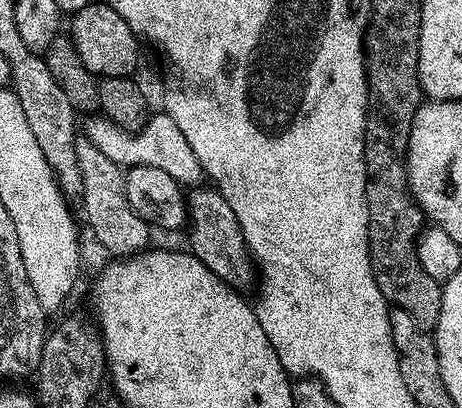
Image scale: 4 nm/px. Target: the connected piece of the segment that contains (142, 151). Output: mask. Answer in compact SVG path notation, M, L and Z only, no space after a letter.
M164 111L150 116L144 126L136 131L119 127L110 117L96 115L97 117L84 118L83 137L92 143L97 150L116 165L132 167L146 165L159 167L159 171L167 171L171 179L175 179L183 187L197 187L202 184L203 174L199 159L195 159L195 151L191 151L191 143L183 139L183 131L171 119L171 115Z

